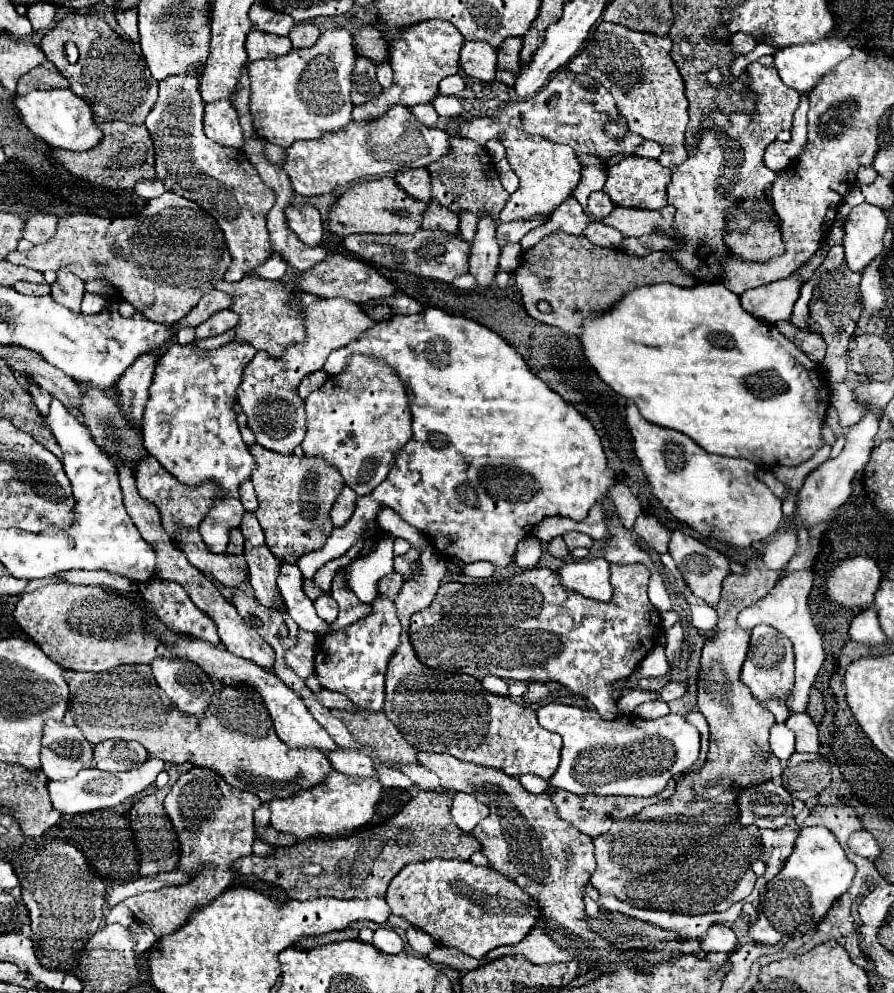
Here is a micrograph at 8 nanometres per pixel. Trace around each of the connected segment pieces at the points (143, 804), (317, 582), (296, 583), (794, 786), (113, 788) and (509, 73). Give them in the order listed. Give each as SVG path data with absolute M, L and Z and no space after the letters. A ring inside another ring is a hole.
M163 787L157 789L151 795L145 795L143 799L135 801L131 811L129 811L129 823L131 823L131 831L137 843L137 849L141 851L141 869L139 875L147 877L147 875L155 875L155 873L163 873L163 871L173 871L173 867L177 865L179 859L179 843L177 843L177 835L171 827L171 821L163 809L163 799L165 795L171 791L171 787Z
M359 541L355 547L351 547L343 557L325 563L325 565L313 575L313 579L311 579L313 585L315 585L321 593L331 593L331 581L333 581L337 569L341 569L341 567L345 567L349 561L353 561L353 557L357 557L357 555L361 553L361 549L363 549L363 541Z
M283 565L281 575L277 577L277 585L287 603L287 613L303 631L325 631L327 623L317 617L313 601L307 599L303 591L303 575L297 565Z
M793 753L787 767L783 769L783 787L799 801L817 797L831 777L831 765L821 755ZM805 779L805 783L801 783Z
M149 755L147 761L137 765L135 769L121 771L121 773L105 773L105 771L99 771L99 769L83 769L75 779L59 781L59 783L49 781L47 789L49 789L53 809L57 809L61 813L67 813L67 815L89 813L107 809L107 807L115 807L123 799L127 799L135 793L141 793L143 789L147 789L157 779L157 775L163 771L163 767L165 767L163 759L159 759L155 755Z
M511 37L505 39L503 45L497 49L497 81L513 87L521 65L519 65L519 53L523 47L521 37Z

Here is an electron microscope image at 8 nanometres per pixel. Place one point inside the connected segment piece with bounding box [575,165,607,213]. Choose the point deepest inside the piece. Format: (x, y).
(593, 178)

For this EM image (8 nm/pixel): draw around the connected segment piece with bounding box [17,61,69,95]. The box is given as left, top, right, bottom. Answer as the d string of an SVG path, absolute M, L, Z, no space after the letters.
M45 61L41 67L35 67L19 79L17 93L23 95L31 89L69 89L69 81L57 71L51 61Z

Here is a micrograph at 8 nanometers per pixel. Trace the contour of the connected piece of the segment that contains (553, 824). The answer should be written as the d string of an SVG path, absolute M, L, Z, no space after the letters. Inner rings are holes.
M419 753L419 763L439 775L443 789L471 793L479 801L487 803L489 809L497 809L497 817L501 815L503 823L481 825L479 827L481 833L477 829L471 831L471 835L481 843L481 853L487 857L489 867L499 871L509 881L515 881L539 905L537 923L521 943L497 947L481 959L473 959L451 947L435 945L435 949L427 955L433 963L441 963L457 971L473 971L499 957L521 953L525 955L525 959L529 959L535 965L577 961L577 963L587 963L593 969L605 965L607 967L627 965L629 969L635 971L649 971L653 963L647 963L643 959L623 961L623 955L627 953L625 949L615 949L611 947L609 941L601 939L601 935L589 931L583 893L595 871L593 839L589 835L581 835L581 831L575 831L571 823L565 823L565 819L557 815L557 809L553 807L553 799L549 793L539 793L539 795L527 793L515 777L509 777L503 771L467 763L449 755ZM517 841L521 841L521 845L517 845Z

